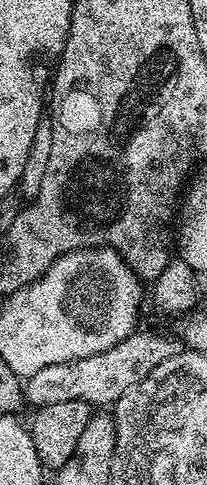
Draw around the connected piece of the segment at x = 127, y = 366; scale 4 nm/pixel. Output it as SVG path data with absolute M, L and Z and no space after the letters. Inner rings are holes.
M130 333L117 347L109 347L109 351L101 351L97 355L89 355L85 359L77 359L73 363L53 363L53 367L41 367L34 375L26 378L25 401L28 406L40 409L49 407L49 403L69 403L85 401L92 407L110 406L129 387L137 387L153 367L165 363L175 353L180 352L181 345L163 333Z

